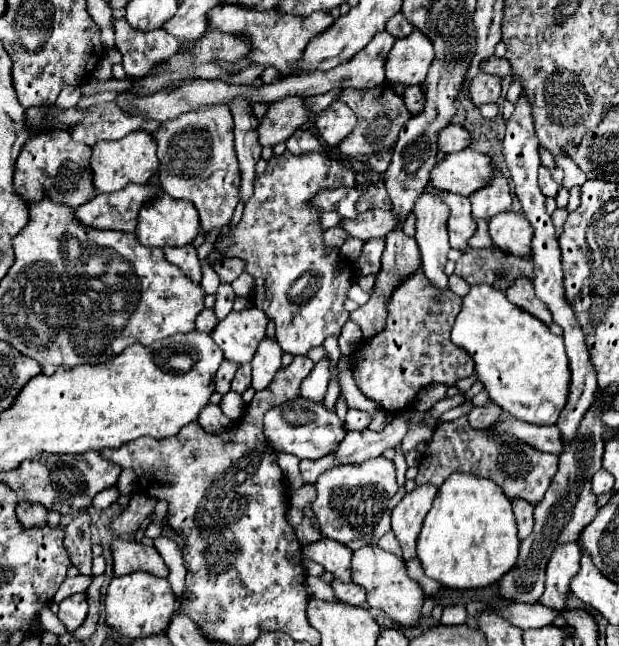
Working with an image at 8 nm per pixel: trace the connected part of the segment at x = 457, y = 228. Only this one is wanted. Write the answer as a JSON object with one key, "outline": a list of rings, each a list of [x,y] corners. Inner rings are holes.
{"outline":[[[446,190],[440,192],[440,198],[450,208],[450,218],[448,218],[450,246],[458,250],[466,250],[466,242],[476,230],[476,222],[472,220],[470,214],[470,200],[462,194],[452,194]]]}

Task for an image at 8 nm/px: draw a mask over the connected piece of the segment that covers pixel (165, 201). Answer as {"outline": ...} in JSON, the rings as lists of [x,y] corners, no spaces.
{"outline":[[[158,194],[150,204],[146,204],[138,214],[136,236],[142,246],[168,248],[168,246],[188,246],[200,234],[200,222],[196,208],[186,200],[174,200],[168,194]]]}

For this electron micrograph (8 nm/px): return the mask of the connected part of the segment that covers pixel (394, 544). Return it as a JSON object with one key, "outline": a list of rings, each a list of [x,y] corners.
{"outline":[[[388,532],[386,536],[382,536],[382,538],[380,538],[380,542],[378,542],[378,546],[380,546],[382,550],[386,550],[386,552],[390,552],[390,554],[398,556],[398,558],[402,558],[402,550],[400,550],[400,542],[396,540],[396,536],[394,536],[392,532]]]}

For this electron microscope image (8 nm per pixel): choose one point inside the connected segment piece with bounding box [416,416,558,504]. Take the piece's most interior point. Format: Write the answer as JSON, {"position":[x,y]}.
{"position":[522,472]}

